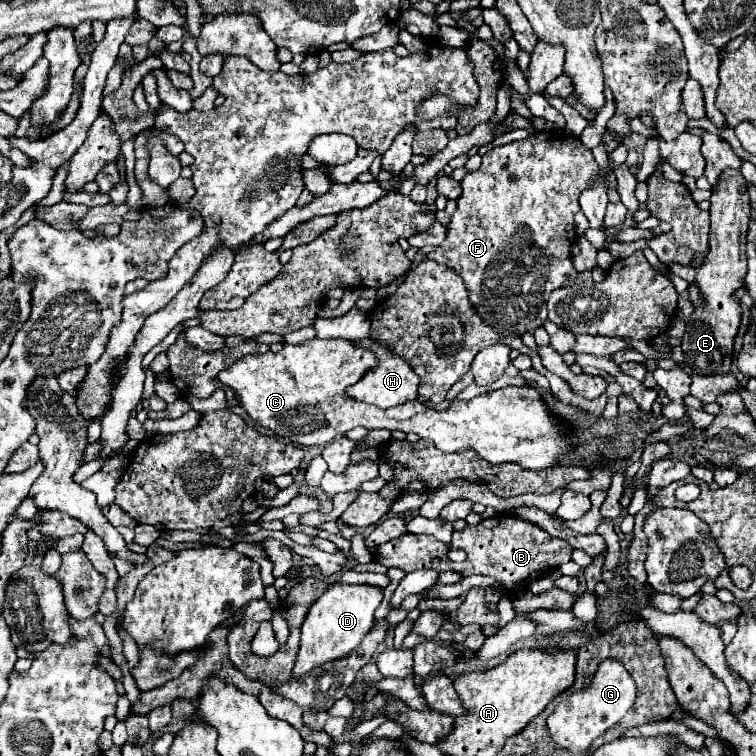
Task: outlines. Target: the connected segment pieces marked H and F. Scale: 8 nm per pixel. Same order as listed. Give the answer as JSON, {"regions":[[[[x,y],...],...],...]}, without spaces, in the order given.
{"regions":[[[[363,338],[363,340],[355,340],[353,342],[355,346],[359,348],[369,348],[371,352],[375,352],[377,356],[377,366],[373,366],[357,384],[349,386],[347,388],[347,396],[353,398],[353,400],[359,400],[359,402],[365,402],[365,404],[375,404],[379,408],[391,408],[391,406],[399,406],[399,404],[405,404],[409,400],[415,400],[417,398],[417,386],[419,386],[419,376],[411,370],[411,366],[407,364],[407,360],[395,352],[389,352],[385,346],[381,344],[375,344],[373,340],[369,338]]],[[[543,130],[527,140],[491,148],[483,154],[481,168],[469,172],[461,180],[463,192],[447,224],[447,236],[427,258],[461,274],[469,290],[469,300],[483,322],[491,324],[501,334],[533,332],[533,322],[547,318],[549,294],[577,278],[571,260],[571,244],[577,234],[573,216],[581,210],[579,194],[591,184],[597,170],[591,150],[567,130]]]]}

